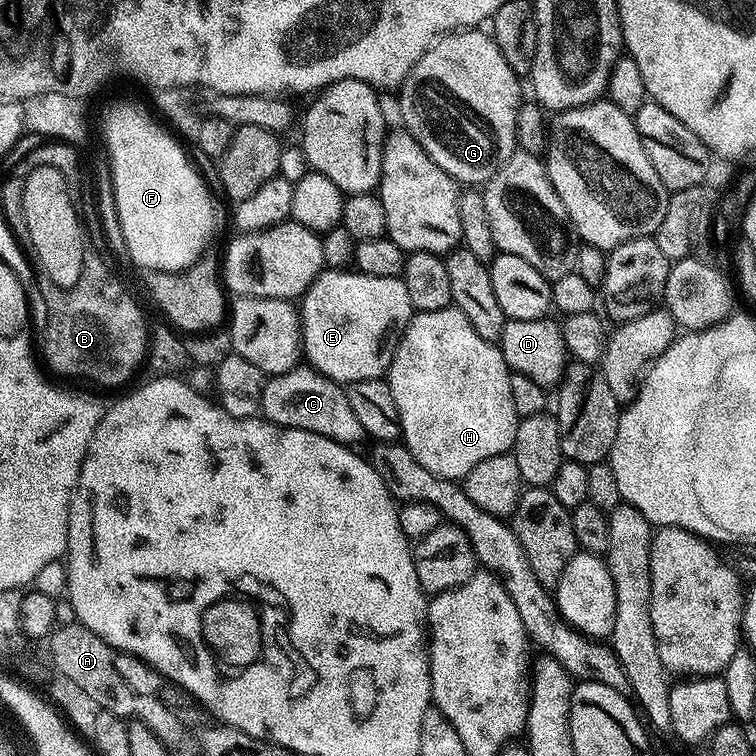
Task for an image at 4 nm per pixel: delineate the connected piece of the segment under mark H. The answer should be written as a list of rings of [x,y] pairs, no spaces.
[[[455,306],[415,313],[392,354],[386,379],[398,409],[403,445],[418,464],[436,476],[460,480],[486,458],[509,453],[520,421],[511,397],[511,373],[499,345],[482,338]]]

